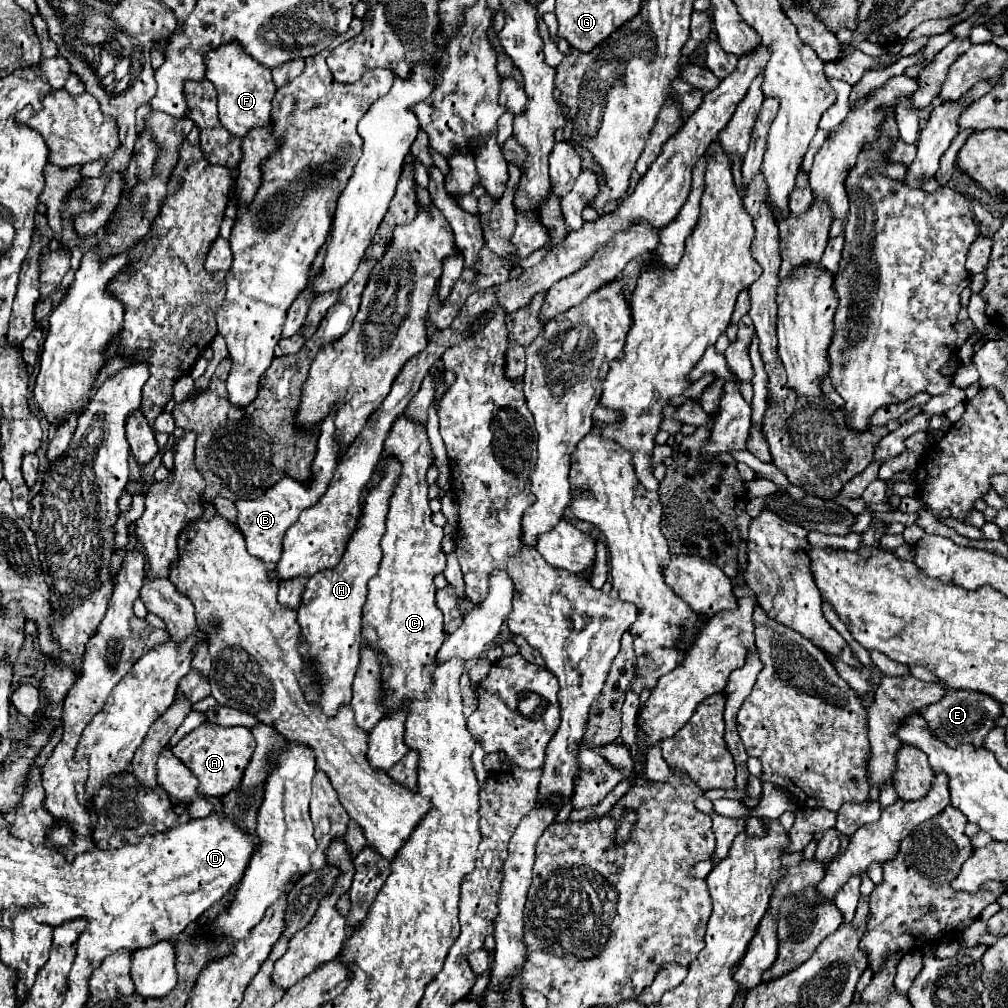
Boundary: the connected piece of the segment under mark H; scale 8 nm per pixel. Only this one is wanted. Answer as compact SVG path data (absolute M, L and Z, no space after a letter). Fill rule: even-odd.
M396 458L382 460L382 478L376 486L372 486L364 498L362 518L348 542L348 548L336 568L328 572L318 572L308 580L306 590L302 594L302 604L298 608L298 624L302 628L300 636L300 654L314 658L310 662L310 670L300 678L300 684L306 692L306 700L310 704L320 704L324 714L334 716L338 706L348 704L352 698L352 680L356 674L356 666L360 660L362 646L362 608L366 600L366 584L378 572L378 564L382 560L380 540L386 530L386 514L390 496L400 480L402 464ZM318 680L318 686L312 684Z

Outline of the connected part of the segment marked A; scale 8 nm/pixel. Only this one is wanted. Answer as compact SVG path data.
M204 724L186 734L172 752L194 772L200 786L198 792L202 796L216 796L222 798L234 788L240 786L240 780L244 776L244 768L248 766L248 760L254 752L254 736L250 728L244 726L216 726L216 724Z

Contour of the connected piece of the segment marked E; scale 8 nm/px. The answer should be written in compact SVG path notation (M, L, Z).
M954 690L946 694L940 702L930 704L924 710L924 718L928 720L930 730L950 746L958 746L964 742L982 746L984 736L988 734L990 728L994 728L994 718L998 718L1000 714L1002 714L1000 704L994 698L982 692L972 692L972 690Z

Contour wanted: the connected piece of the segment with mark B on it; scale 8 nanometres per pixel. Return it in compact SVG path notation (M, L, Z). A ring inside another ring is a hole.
M332 412L328 416L328 424L320 426L316 456L312 460L312 480L308 480L308 484L300 484L300 480L292 480L292 476L284 476L284 480L280 480L280 484L274 484L256 500L238 500L236 502L236 508L238 508L236 522L246 538L246 548L252 556L256 556L264 562L276 564L276 560L280 560L280 540L284 538L284 532L296 522L296 518L300 516L302 510L316 504L316 500L320 500L320 496L326 492L326 488L336 472L338 456L342 452L342 444L338 444L338 440L336 440L334 418L336 418L336 414Z

